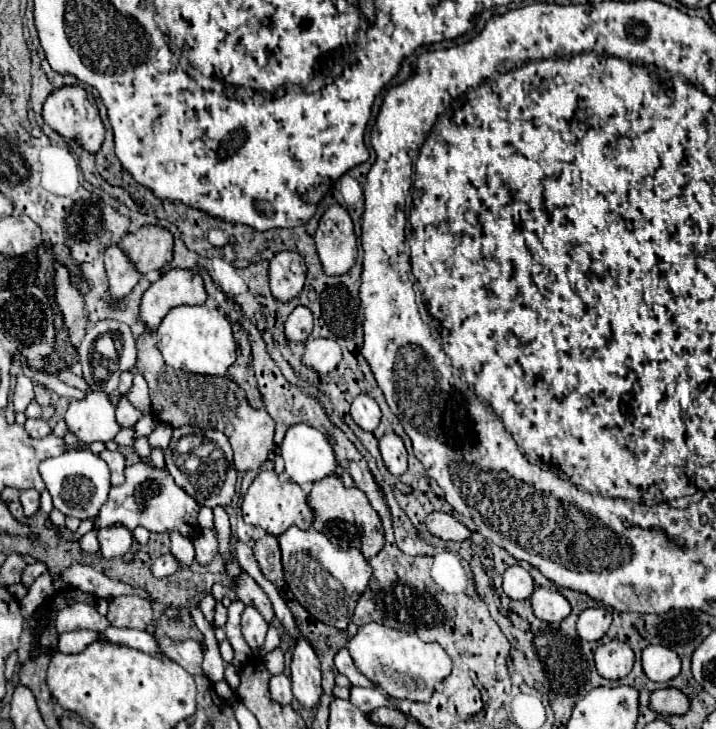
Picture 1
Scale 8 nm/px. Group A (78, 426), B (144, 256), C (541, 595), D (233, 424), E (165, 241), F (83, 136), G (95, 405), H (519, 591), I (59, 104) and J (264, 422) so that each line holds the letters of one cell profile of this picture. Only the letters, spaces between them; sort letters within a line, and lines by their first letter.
A G
B E
C
D J
F I
H

